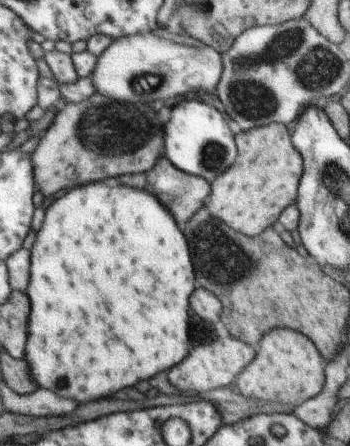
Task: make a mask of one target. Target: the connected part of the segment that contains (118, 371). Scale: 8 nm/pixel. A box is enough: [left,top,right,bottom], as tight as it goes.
[26,180,194,404]

